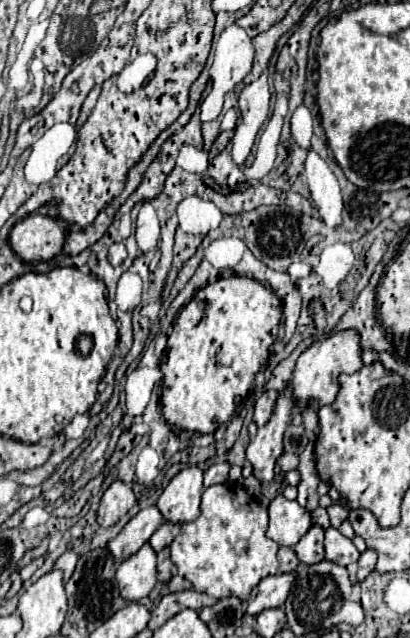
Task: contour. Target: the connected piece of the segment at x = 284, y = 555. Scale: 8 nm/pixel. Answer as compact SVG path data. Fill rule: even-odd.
M281 546L279 548L279 572L293 572L297 570L297 554L293 552L293 548L285 548Z

